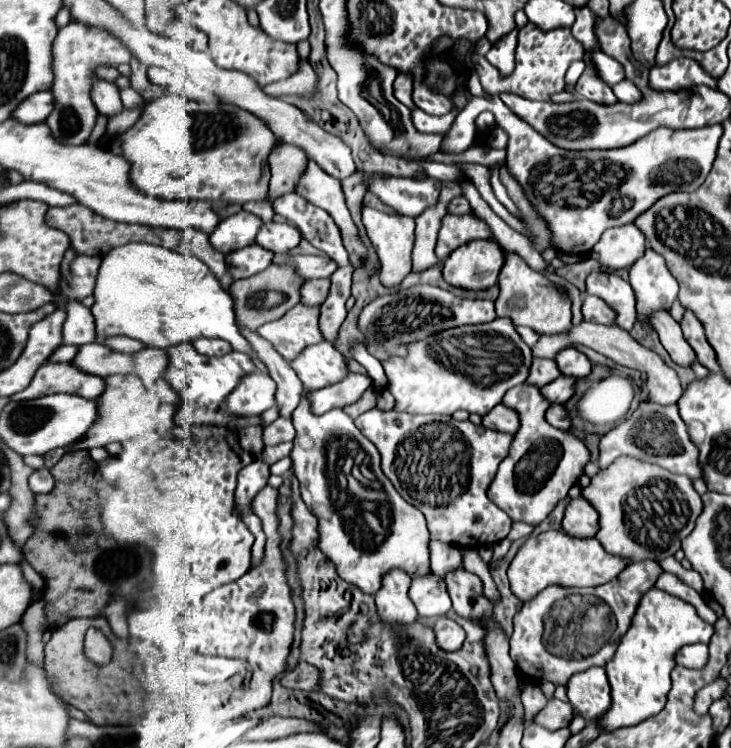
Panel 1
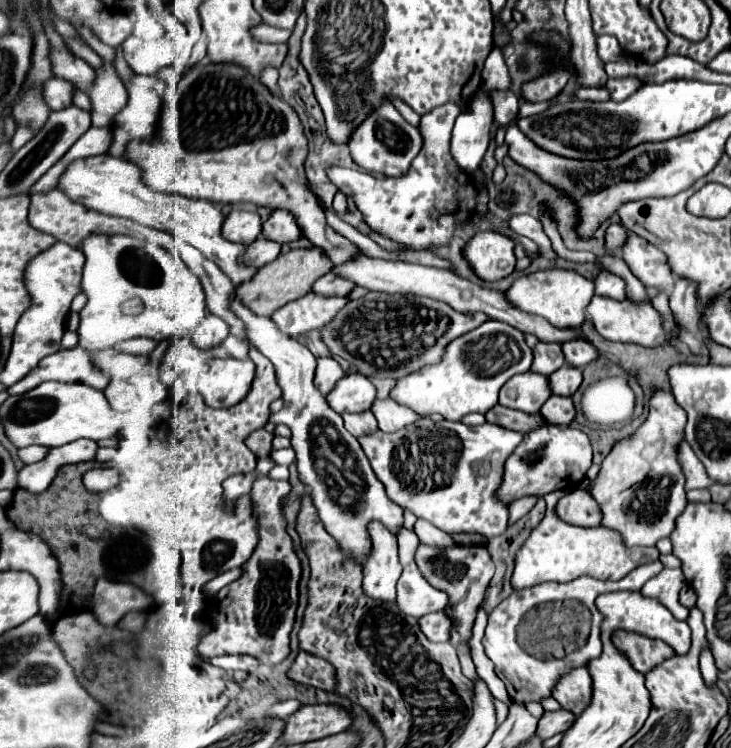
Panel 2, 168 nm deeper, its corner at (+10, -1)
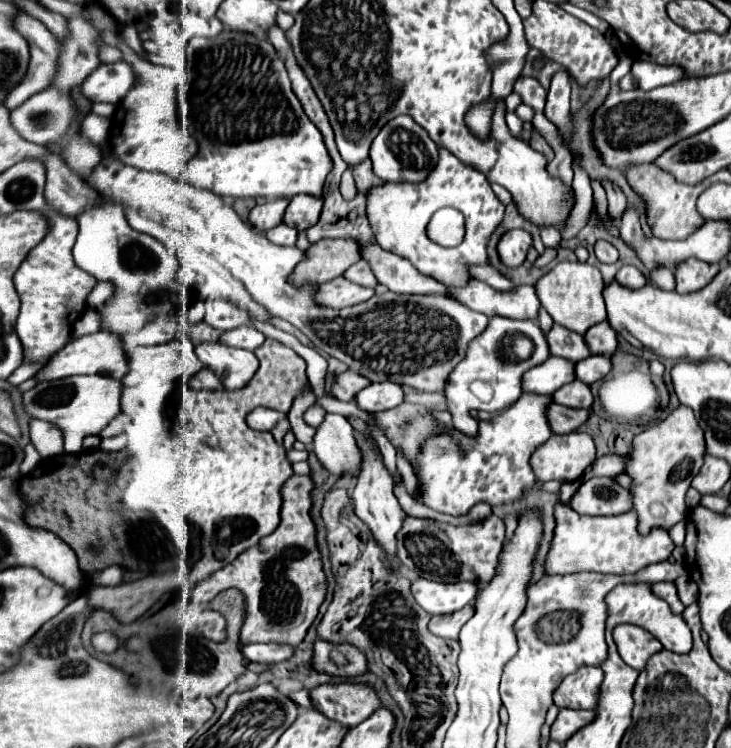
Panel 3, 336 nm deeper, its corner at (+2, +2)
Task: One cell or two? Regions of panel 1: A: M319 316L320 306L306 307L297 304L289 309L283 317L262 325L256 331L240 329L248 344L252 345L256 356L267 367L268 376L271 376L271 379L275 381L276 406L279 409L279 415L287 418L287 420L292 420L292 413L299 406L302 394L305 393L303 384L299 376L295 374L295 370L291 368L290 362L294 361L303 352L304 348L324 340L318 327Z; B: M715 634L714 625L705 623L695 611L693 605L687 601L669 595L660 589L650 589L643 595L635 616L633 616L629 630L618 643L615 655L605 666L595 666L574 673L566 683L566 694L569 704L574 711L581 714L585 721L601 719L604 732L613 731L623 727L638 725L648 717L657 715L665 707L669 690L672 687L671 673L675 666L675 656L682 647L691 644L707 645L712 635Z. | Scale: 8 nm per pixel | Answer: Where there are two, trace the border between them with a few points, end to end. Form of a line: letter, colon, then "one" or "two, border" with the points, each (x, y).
A: two, border (255, 332), (266, 339), (289, 362)
B: two, border (604, 666), (612, 700), (601, 718)

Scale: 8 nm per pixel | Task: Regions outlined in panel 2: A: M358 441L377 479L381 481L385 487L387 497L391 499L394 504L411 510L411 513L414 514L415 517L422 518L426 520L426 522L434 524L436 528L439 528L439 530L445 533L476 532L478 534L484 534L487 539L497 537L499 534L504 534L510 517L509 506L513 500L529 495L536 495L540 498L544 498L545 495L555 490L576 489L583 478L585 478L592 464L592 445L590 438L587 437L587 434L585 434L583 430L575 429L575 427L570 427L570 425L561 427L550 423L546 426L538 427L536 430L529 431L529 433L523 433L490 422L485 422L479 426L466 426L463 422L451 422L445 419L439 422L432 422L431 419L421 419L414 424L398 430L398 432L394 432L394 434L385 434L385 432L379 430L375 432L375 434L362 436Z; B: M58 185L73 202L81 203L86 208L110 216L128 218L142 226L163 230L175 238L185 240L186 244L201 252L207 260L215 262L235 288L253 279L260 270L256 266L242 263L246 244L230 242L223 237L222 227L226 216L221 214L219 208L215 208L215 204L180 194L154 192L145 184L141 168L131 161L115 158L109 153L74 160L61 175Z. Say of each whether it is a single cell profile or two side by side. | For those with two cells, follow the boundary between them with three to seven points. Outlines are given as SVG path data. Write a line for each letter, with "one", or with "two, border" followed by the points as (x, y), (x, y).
A: two, border (525, 433), (521, 441), (504, 461), (503, 478), (497, 491), (497, 495), (509, 503)
B: one

